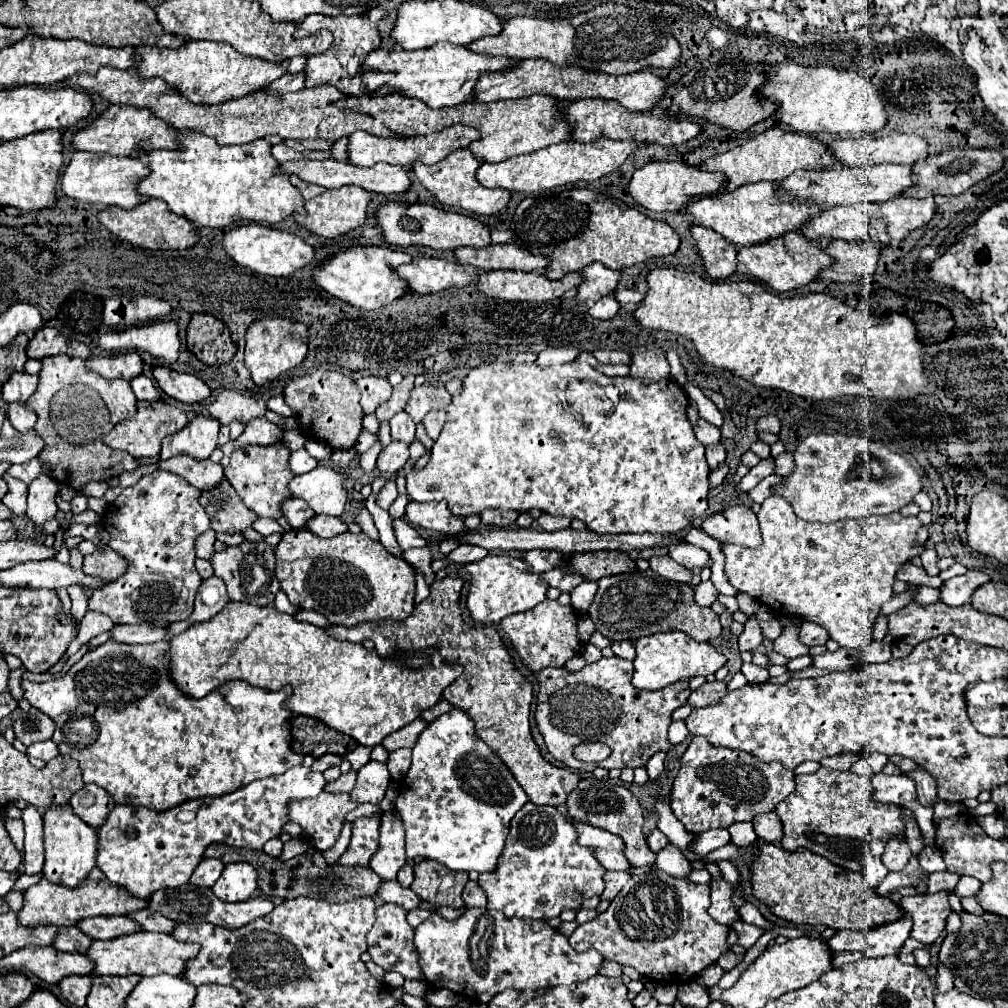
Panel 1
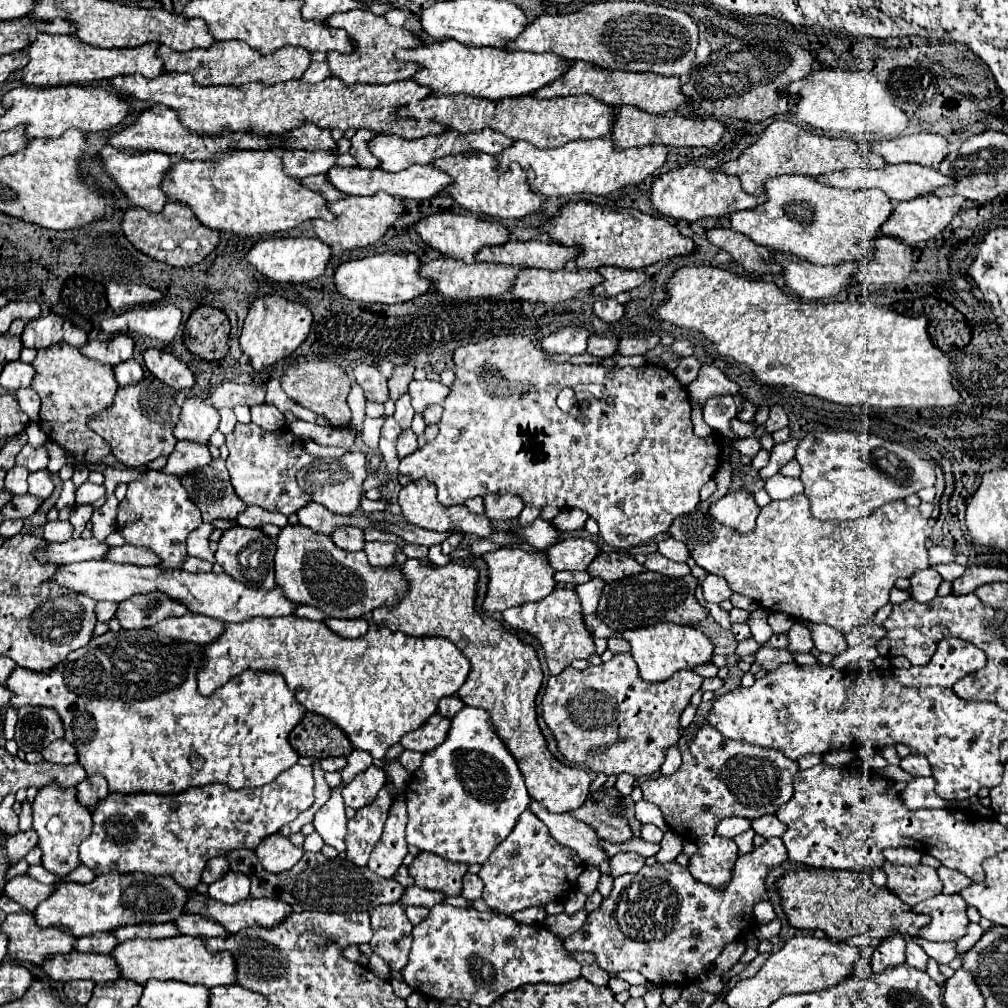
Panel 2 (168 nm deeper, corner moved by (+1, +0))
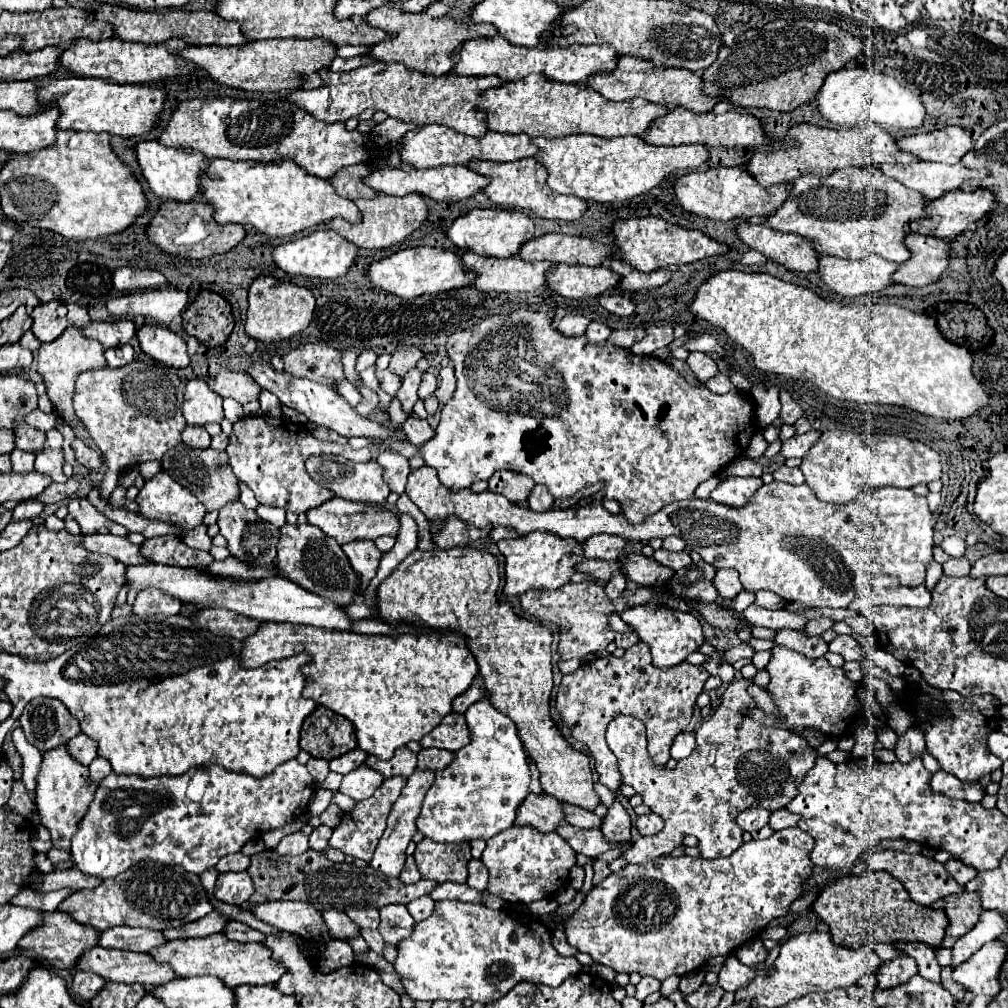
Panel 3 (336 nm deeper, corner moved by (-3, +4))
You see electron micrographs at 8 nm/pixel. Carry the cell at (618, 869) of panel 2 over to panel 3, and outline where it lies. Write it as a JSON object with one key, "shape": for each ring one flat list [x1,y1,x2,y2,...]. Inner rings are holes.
{"shape":[[736,680,730,682,720,706,716,712,696,730,696,748,694,752,680,760,674,770,668,770,666,766,654,766,648,752,644,750,644,724,638,718,632,716,618,716,614,722,610,722,606,740,610,750,618,758,618,770,622,784,628,784,636,790,636,794,642,796,642,804,648,806,652,812,664,818,664,828,654,834,646,836,634,842,634,846,622,856,628,862,648,862,652,858,660,858,664,854,670,854,674,848,678,848,684,840,684,836,692,834,700,840,698,848,702,858,720,858,730,856,734,850,742,846,742,828,736,824,736,816,752,806,760,806,766,810,780,810,786,808,786,804,798,794,800,778,806,776,806,772,814,766,818,752,798,734,784,730,784,728,768,728,762,722,752,720,750,716,740,714,744,708,756,708,754,698,748,694,748,686,752,680]]}

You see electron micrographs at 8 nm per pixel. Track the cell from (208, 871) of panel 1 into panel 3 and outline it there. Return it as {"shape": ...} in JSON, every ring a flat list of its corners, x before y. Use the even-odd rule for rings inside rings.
{"shape":[[238,852,238,854,228,854,224,856,218,864,216,864,216,870,218,872,244,872,248,870,250,866,250,856]]}

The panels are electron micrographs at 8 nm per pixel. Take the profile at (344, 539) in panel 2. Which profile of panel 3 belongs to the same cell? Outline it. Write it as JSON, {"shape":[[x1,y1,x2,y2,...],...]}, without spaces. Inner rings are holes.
{"shape":[[356,540,354,544,346,544,346,548,342,548,342,550,346,552,350,566,360,580,358,592,362,594,368,588,370,580,376,576,382,552,376,548,374,542,366,542,366,540]]}

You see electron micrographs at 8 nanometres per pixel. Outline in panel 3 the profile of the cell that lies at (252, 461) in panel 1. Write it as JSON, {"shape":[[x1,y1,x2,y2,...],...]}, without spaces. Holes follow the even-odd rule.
{"shape":[[270,416,240,418,234,424,234,430,230,434,230,444,226,448,226,454,230,458,230,466,236,474,236,478,254,490,256,500,260,504,278,506,292,514,306,514,310,508,316,508,316,506,324,504,326,500,334,498,334,492,330,488,316,484,308,476,308,472,304,472,304,460,308,456,338,454,346,460,354,460,354,462,372,460,370,448,354,450,348,444,324,442,324,440,314,438,312,432,302,424,294,424,288,418,270,418]]}

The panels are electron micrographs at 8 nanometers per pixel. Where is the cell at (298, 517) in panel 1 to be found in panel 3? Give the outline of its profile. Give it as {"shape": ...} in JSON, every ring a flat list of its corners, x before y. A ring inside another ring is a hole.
{"shape":[[332,498,326,504,320,504,318,508,312,508,306,514,308,522,312,526,318,526,326,536,334,538,340,546,354,542,354,540,376,540,380,536,396,536,400,530,400,522,396,514,390,510,384,510,376,504,364,504,364,502,350,502,344,498]]}

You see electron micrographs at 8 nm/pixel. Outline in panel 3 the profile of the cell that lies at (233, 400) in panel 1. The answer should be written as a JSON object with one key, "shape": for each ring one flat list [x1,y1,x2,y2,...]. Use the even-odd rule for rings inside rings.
{"shape":[[220,370,214,378,212,388,222,398,230,396,240,404,258,400,258,394,260,394,258,384,254,384,254,380,250,380,250,376,246,376,242,372,232,372,232,370]]}

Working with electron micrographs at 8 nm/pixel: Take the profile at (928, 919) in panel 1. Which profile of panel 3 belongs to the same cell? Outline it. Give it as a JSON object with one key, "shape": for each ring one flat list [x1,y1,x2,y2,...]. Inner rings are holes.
{"shape":[[964,892,960,896,946,896,932,904,932,908,942,908,950,920,946,928,948,936,964,936,968,930,974,928,982,914,982,902,978,892]]}

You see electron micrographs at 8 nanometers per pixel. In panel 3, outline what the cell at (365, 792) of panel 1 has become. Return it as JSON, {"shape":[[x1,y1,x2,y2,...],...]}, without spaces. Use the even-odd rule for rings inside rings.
{"shape":[[362,764,360,768,356,768,344,776,344,780,340,784,340,792,348,794,356,802,360,802,360,800,370,798,376,792,378,784,382,784,382,780,384,780,382,774,378,774,372,768]]}

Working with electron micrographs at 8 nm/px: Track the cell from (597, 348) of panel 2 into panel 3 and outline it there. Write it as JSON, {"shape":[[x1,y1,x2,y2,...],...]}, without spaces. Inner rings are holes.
{"shape":[[590,322,590,326,586,328,586,338,590,340,590,342,594,342,594,344,600,344,600,342,606,342,606,338,610,336,610,328,606,326,606,324,602,324,602,322]]}

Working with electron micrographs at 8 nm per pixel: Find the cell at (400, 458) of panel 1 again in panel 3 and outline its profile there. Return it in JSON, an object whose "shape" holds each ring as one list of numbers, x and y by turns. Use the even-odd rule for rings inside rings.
{"shape":[[408,416,408,420,402,424,402,430,406,432,408,442,414,446,422,446,434,436,434,430,430,428,430,424,418,416]]}

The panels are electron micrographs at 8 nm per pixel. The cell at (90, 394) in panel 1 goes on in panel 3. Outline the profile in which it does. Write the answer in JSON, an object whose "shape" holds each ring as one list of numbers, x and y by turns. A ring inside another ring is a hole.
{"shape":[[66,328,62,332,62,336,54,342,42,344,38,350,38,372,44,378,46,384,46,392,54,404,54,410,58,412,58,416,66,422,76,422,78,426,82,426,76,416,74,416,74,406,72,406,72,394,74,394,74,380,78,378,80,372,90,370,90,368,102,368,106,366,106,358,104,358,104,346,98,340,86,338,80,328]]}

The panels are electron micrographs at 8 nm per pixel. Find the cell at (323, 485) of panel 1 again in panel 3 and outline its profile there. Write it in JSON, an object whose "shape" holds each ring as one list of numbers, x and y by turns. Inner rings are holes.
{"shape":[[310,456,306,460,306,470,308,474,322,486,330,486,330,490,336,492,336,496,346,498,346,500,354,500,354,502,370,502,370,504,382,504,386,502,390,488,384,480,384,468,376,462,350,462,342,456]]}

